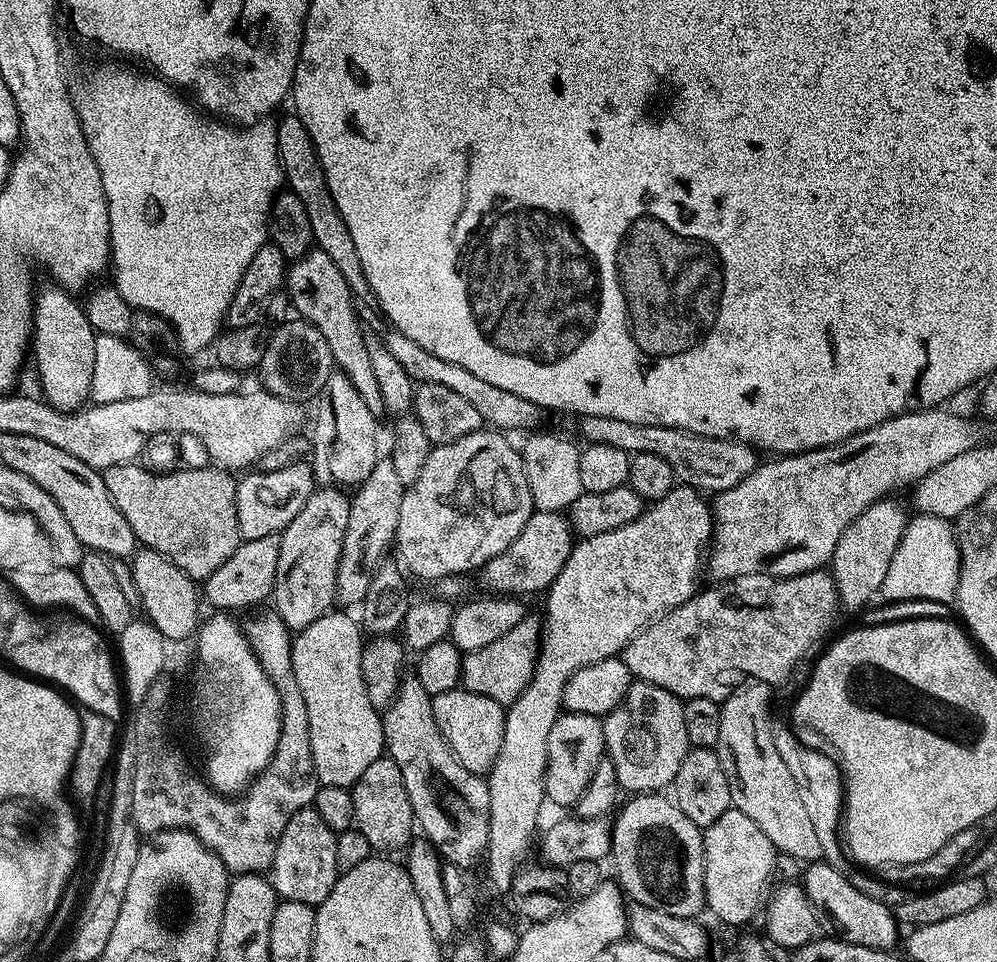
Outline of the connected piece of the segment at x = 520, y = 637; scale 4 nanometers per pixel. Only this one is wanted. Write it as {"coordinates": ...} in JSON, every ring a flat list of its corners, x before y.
{"coordinates":[[526,614,522,622,518,622,518,626,514,626,514,630,507,632,503,638,490,642,490,646,482,646,482,650,467,653,461,662,459,683,474,694,494,698,494,702,499,704,513,704,522,694,522,690,526,690,536,669,541,627,542,620,539,615]]}

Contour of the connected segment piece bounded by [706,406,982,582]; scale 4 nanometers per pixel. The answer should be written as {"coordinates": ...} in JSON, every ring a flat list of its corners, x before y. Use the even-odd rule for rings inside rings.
{"coordinates":[[947,407,939,408,921,408,919,412,904,412,900,416,890,418,886,422,882,422,878,426,874,426,865,432,859,432,856,436,850,437,849,440,843,440,841,444,831,444,828,448,815,448,812,452,797,452,795,454,784,454,779,458,772,458,769,464,764,462,757,463,756,469,746,478,742,478,742,482,738,482,738,486,730,486,730,490,719,493,715,497,712,504,712,518,714,527,712,529,712,539,710,541,710,551,706,556,706,572,713,576,713,581,723,582,725,580,736,580,740,576,749,576,750,574,758,574,763,572,766,576,797,576,798,574,806,574,823,569,829,563,834,554,834,546,838,546,838,538,842,538,842,530,846,530,846,526,850,526,850,522,854,522,854,518,858,518,858,514,862,514,862,510,866,510,874,502,885,499,895,488,904,488,915,485,926,474,930,474,930,470,938,470,938,466,950,462,950,458,957,457,958,454,966,454,966,450,976,447,981,443,980,428,972,420,967,420,964,416,955,416,952,412,947,412]]}

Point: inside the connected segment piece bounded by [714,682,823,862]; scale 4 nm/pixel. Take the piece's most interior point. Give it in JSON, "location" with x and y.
{"location":[761,786]}

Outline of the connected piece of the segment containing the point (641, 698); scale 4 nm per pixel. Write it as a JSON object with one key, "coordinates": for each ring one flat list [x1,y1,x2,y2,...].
{"coordinates":[[633,682,619,706,603,717,606,756,614,762,614,774,618,774,618,782,625,793,656,794,671,785,678,774,678,766,682,766,682,758,686,758,690,750,686,738,686,722,682,719,683,709,684,701,670,694,670,690,662,690,662,686,653,684]]}

